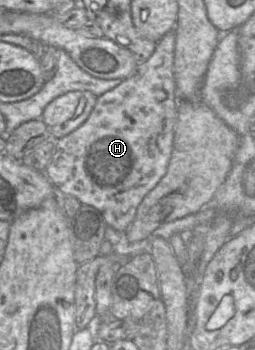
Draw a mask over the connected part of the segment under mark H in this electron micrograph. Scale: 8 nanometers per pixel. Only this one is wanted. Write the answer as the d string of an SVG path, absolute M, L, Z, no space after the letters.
M175 31L167 32L153 54L136 71L112 90L97 96L87 120L72 133L56 141L55 152L45 175L56 189L77 198L81 204L96 208L106 223L125 234L143 198L167 172L173 149L178 97L174 78Z

